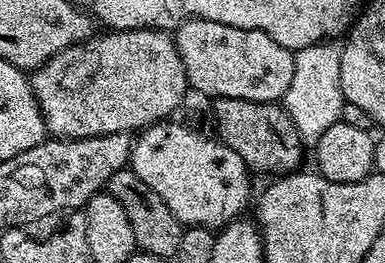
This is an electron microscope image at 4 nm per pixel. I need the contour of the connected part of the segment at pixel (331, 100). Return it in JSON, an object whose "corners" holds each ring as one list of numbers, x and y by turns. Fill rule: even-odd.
{"corners":[[326,42,296,49,293,57,291,86,287,86,283,97,283,107,287,115,295,122,301,135,301,143,315,146,323,138,327,126,335,126,341,119,345,95,339,82,341,48,336,43]]}

